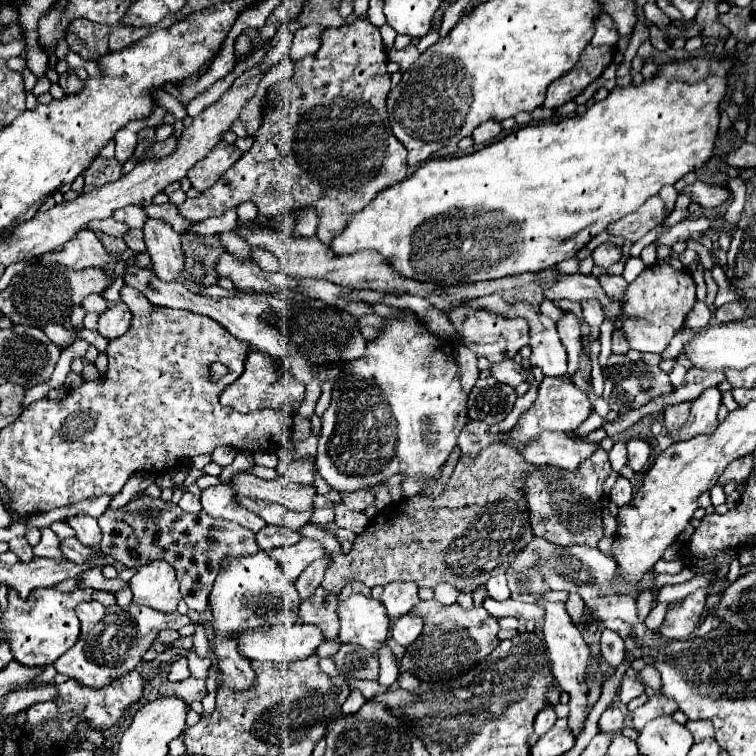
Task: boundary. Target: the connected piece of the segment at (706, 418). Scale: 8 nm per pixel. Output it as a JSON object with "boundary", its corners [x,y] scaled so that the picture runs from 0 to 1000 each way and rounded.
{"boundary":[[[940,511],[914,532],[914,550],[898,571],[888,571],[890,582],[911,582],[922,574],[940,574],[948,566],[948,545],[954,537],[954,519]]]}

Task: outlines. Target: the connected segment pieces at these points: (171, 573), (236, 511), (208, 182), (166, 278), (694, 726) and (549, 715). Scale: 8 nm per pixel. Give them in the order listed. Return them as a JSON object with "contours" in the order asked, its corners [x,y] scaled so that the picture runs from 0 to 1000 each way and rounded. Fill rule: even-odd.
{"contours":[[[[216,741],[184,751],[171,767],[171,775],[176,780],[179,799],[189,799],[218,812],[231,810],[239,796],[231,751]]],[[[287,640],[266,648],[266,667],[274,680],[313,690],[335,704],[343,704],[351,696],[348,685],[343,685],[337,677],[327,675],[313,664],[311,648],[303,640]]],[[[292,185],[274,209],[263,212],[263,220],[255,220],[247,228],[247,235],[253,238],[258,251],[269,254],[279,249],[292,235],[292,230],[319,209],[319,204],[321,201],[313,198],[308,190],[300,190]]],[[[197,288],[192,294],[192,323],[194,323],[194,331],[200,336],[200,344],[202,344],[202,357],[205,362],[216,370],[216,373],[242,373],[242,368],[237,365],[237,360],[242,360],[242,328],[239,328],[239,312],[218,294],[213,291],[205,291],[205,288]]],[[[911,952],[906,960],[914,966],[919,981],[925,981],[935,974],[943,974],[943,958],[938,952]]],[[[731,934],[718,937],[718,944],[708,950],[708,971],[710,971],[710,974],[721,971],[721,968],[734,958],[734,952],[737,952],[737,944],[734,944]]]]}

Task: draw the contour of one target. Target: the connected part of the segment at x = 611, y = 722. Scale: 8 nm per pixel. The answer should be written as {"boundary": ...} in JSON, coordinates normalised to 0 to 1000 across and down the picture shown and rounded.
{"boundary":[[[806,934],[792,950],[792,966],[795,968],[811,968],[811,971],[821,968],[824,966],[824,952],[827,952],[827,947],[824,947],[821,937],[819,934]]]}

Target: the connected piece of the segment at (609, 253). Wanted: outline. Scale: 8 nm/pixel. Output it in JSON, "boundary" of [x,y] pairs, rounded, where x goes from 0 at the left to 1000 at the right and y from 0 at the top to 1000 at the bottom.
{"boundary":[[[795,323],[790,325],[784,333],[782,333],[784,344],[790,352],[798,352],[798,354],[806,354],[811,352],[813,347],[819,347],[821,341],[821,328],[819,325],[811,325],[811,323]]]}

